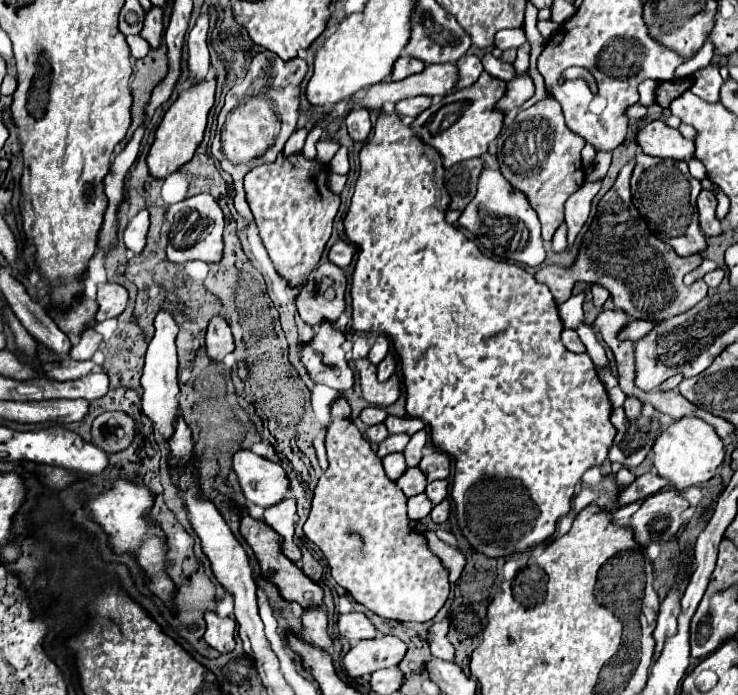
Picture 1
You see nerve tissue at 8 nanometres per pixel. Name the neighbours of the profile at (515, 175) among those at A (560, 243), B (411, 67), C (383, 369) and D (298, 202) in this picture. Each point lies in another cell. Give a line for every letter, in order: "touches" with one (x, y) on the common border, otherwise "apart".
A: touches (554, 232)
B: apart
C: apart
D: apart

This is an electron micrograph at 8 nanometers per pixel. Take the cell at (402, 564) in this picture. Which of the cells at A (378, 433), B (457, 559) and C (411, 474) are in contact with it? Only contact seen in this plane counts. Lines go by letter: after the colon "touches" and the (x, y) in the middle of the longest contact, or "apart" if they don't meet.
A: touches (366, 439)
B: touches (437, 557)
C: touches (400, 490)

